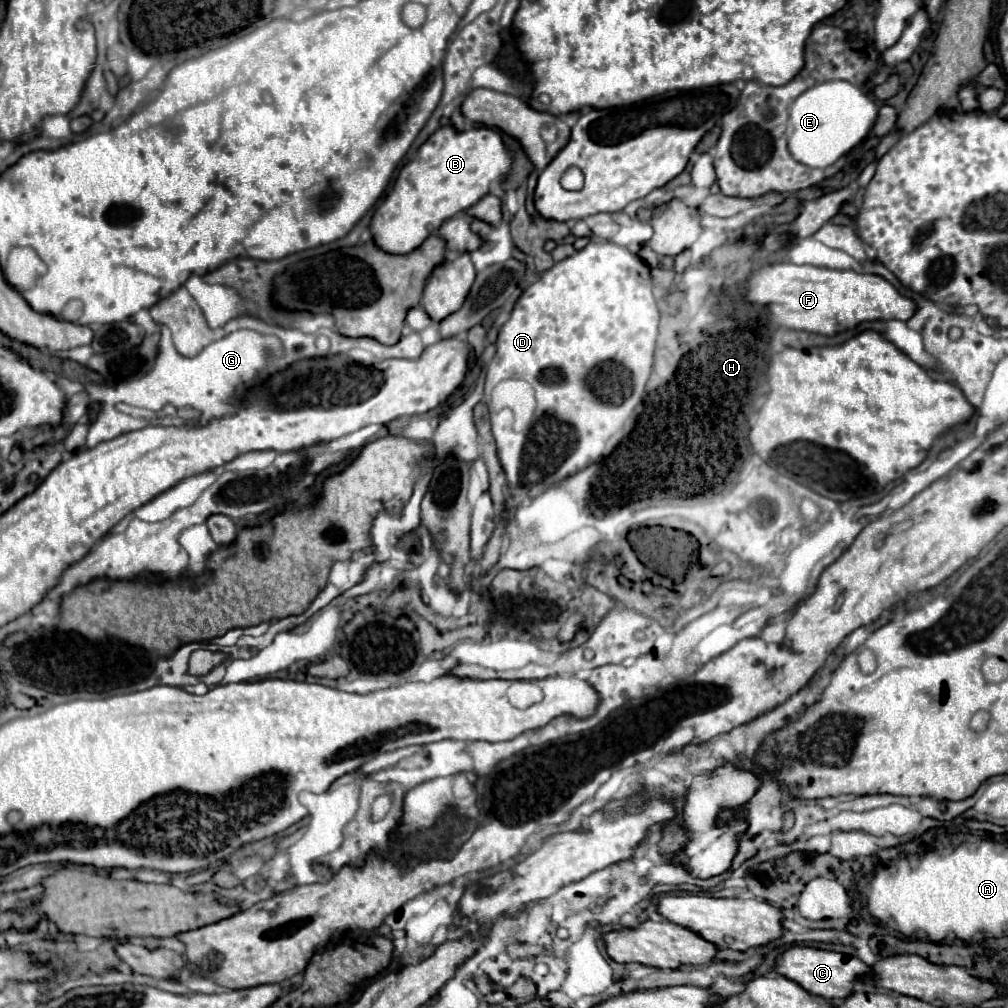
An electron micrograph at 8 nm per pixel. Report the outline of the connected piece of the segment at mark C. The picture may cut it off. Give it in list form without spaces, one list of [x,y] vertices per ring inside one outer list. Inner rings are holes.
[[[793,945],[777,957],[775,971],[779,975],[799,983],[811,995],[819,995],[825,999],[845,999],[853,991],[853,983],[857,981],[857,977],[863,973],[869,973],[869,965],[865,965],[857,957],[847,957],[837,951],[823,951],[823,949],[815,949],[815,947]]]

